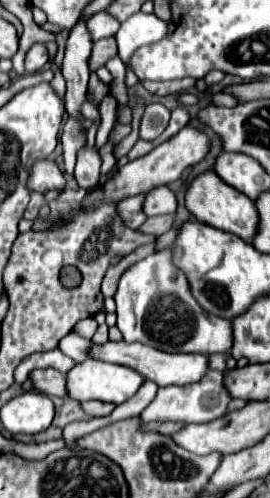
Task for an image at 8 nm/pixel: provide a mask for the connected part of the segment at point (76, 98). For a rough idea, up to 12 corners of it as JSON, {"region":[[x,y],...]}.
{"region":[[79,21],[67,39],[63,77],[65,109],[81,131],[91,121],[85,103],[93,39]]}

